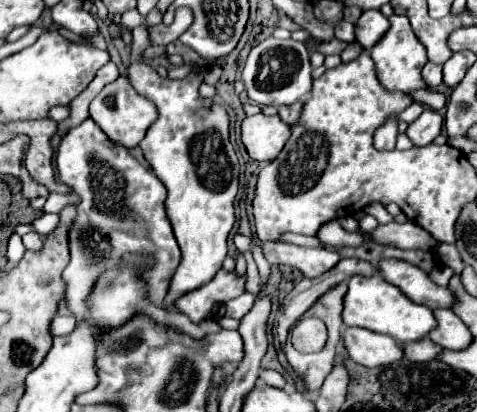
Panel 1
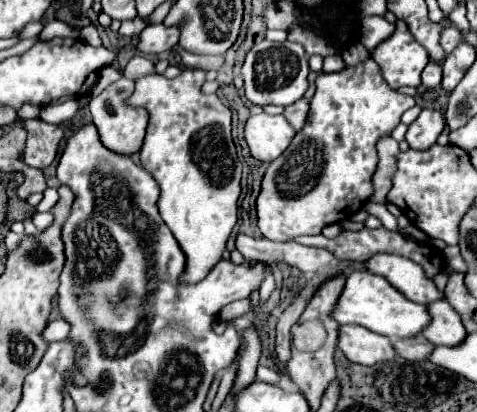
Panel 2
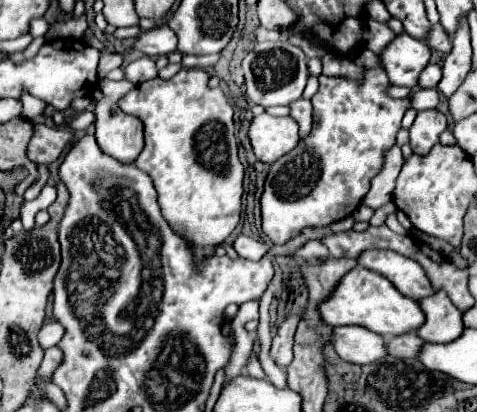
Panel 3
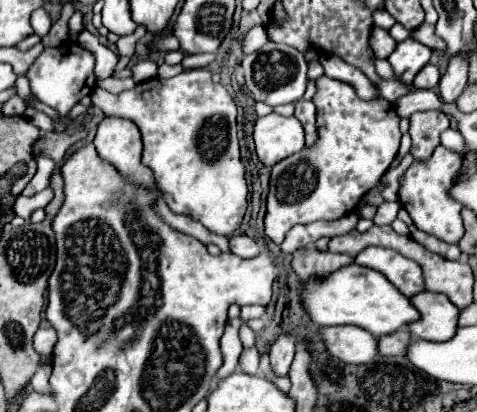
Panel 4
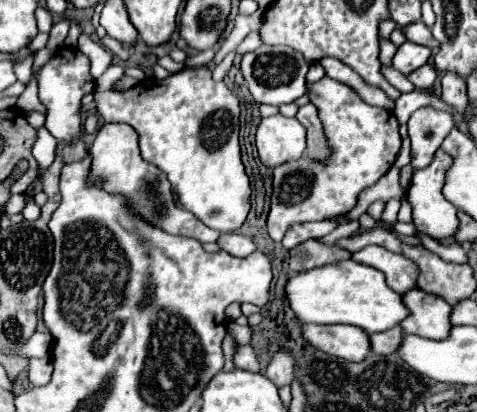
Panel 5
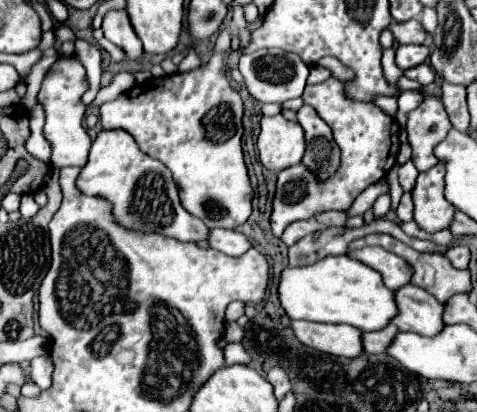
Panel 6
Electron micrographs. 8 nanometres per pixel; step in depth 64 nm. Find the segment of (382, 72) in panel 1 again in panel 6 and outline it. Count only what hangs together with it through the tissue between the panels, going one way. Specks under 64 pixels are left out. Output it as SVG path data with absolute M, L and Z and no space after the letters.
M406 44L406 46L398 46L398 50L396 50L396 64L402 70L408 70L412 66L418 66L418 64L426 62L428 56L430 56L430 48L428 46Z

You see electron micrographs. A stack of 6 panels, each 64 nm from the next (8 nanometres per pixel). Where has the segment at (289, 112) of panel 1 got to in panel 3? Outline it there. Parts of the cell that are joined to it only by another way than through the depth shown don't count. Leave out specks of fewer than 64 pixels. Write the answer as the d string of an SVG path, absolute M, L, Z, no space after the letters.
M296 100L290 104L290 116L300 124L300 136L308 138L312 130L312 104L310 100Z

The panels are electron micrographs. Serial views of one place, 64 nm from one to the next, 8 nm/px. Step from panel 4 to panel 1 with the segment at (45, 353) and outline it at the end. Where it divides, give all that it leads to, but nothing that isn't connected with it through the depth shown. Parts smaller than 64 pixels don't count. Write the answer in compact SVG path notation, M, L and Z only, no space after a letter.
M56 316L50 324L50 332L52 332L52 336L60 336L60 334L64 336L64 334L72 332L74 326L76 326L76 322L72 316Z

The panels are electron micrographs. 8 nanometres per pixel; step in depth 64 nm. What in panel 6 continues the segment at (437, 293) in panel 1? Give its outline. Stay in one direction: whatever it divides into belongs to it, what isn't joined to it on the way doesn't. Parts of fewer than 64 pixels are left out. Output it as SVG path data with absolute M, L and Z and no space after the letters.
M380 246L348 250L348 256L356 258L358 262L362 262L362 264L374 268L376 272L380 272L382 280L384 280L384 286L390 288L390 290L396 290L396 288L410 282L412 270L406 264L406 260L402 260L394 252L388 252L388 250L380 248Z

